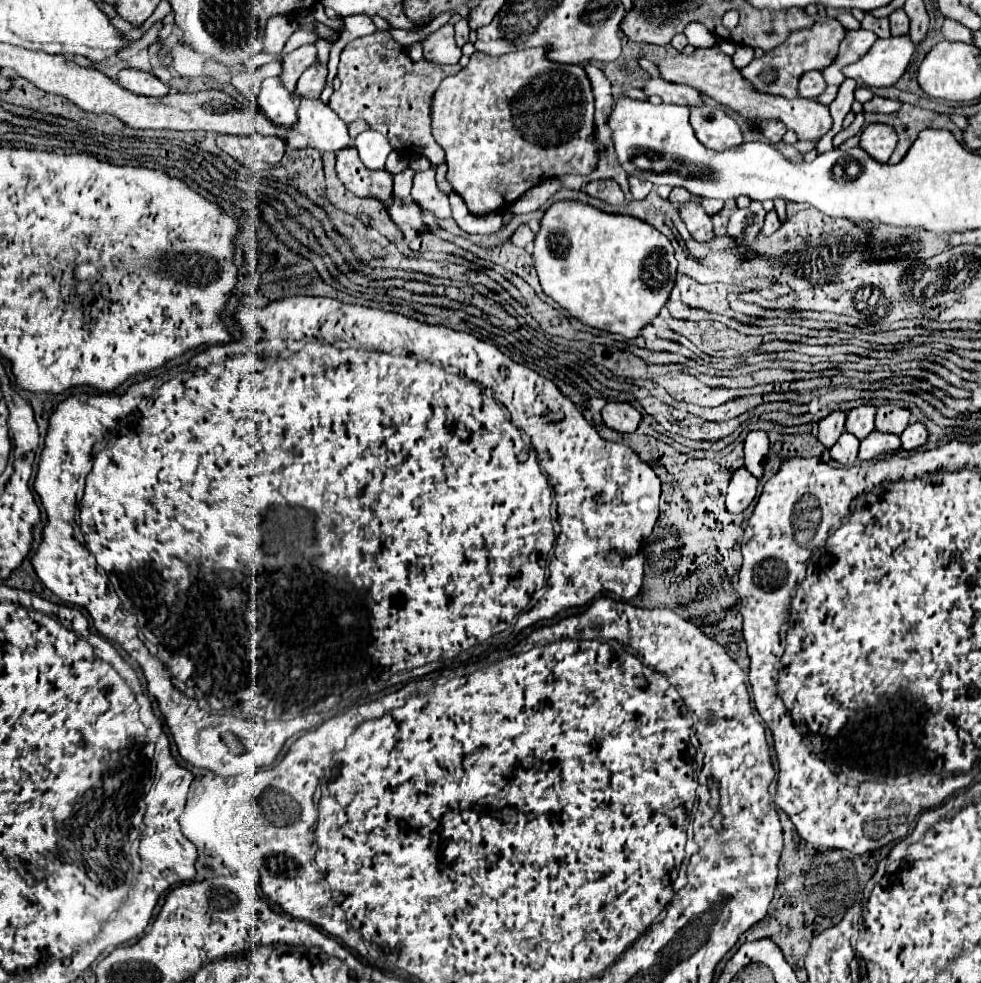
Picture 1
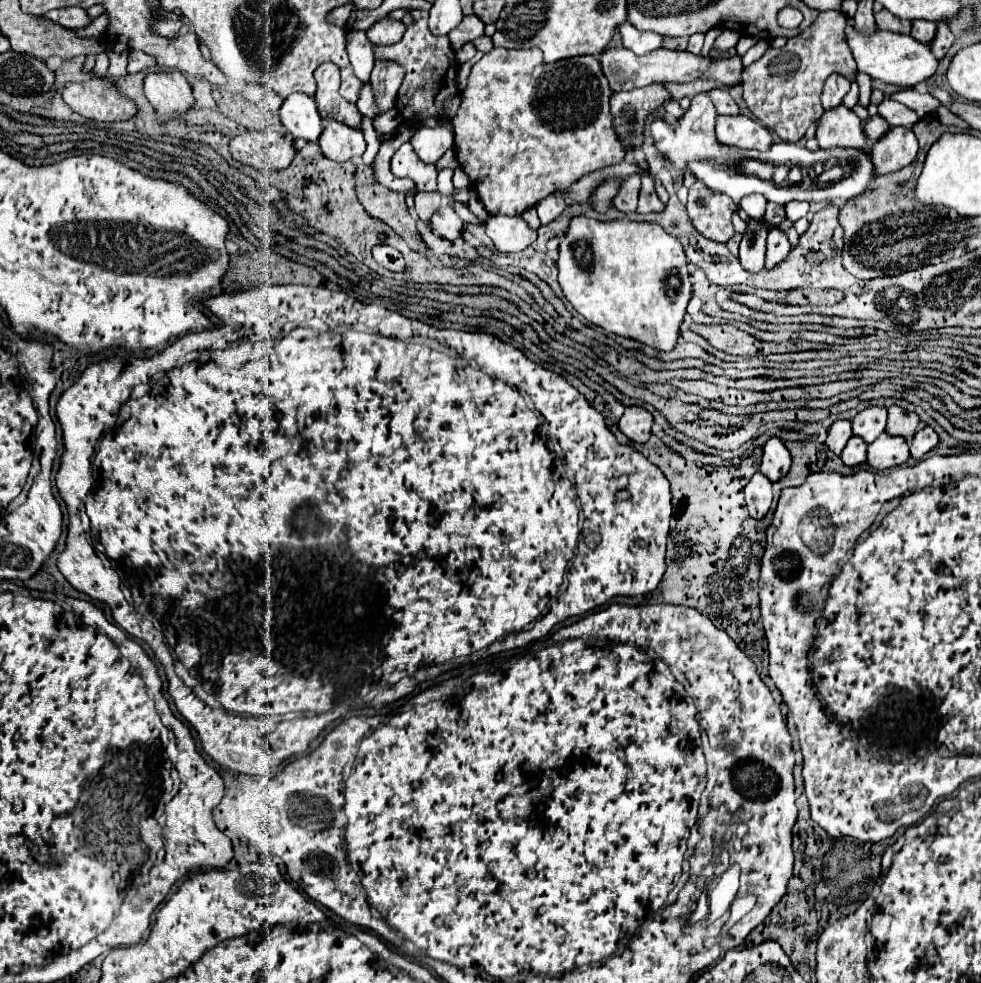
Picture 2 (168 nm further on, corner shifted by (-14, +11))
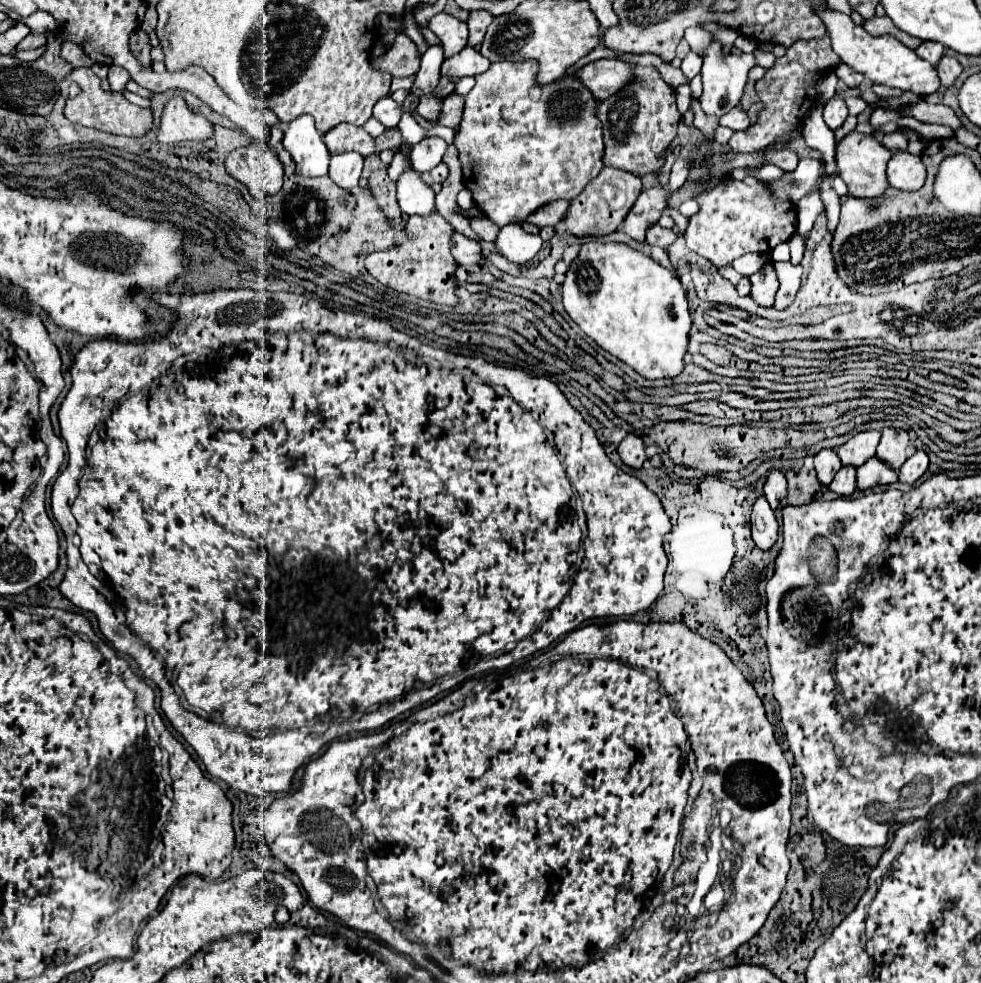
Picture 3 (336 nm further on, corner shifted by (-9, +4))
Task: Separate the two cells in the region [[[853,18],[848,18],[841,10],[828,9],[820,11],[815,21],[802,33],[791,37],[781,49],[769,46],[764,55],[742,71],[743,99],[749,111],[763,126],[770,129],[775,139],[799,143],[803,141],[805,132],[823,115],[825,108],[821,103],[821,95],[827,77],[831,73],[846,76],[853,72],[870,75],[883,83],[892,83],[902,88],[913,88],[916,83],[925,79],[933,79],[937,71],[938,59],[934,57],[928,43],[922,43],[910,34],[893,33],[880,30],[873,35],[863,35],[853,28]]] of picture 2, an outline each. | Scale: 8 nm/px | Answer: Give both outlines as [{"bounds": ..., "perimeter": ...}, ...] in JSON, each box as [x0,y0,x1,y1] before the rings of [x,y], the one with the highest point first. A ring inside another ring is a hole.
[{"bounds":[742,10,857,143],"perimeter":[[[841,10],[820,11],[802,33],[791,37],[781,49],[769,46],[764,55],[742,71],[743,99],[749,111],[775,139],[799,143],[805,132],[823,115],[821,95],[831,73],[846,76],[857,67],[846,37],[847,18]]]},{"bounds":[846,18,938,88],"perimeter":[[[847,18],[846,37],[853,54],[857,72],[870,75],[883,83],[892,83],[902,88],[913,88],[916,83],[933,79],[937,71],[938,59],[934,57],[928,43],[922,43],[910,34],[880,30],[873,35],[863,35],[853,28],[853,18]]]}]

